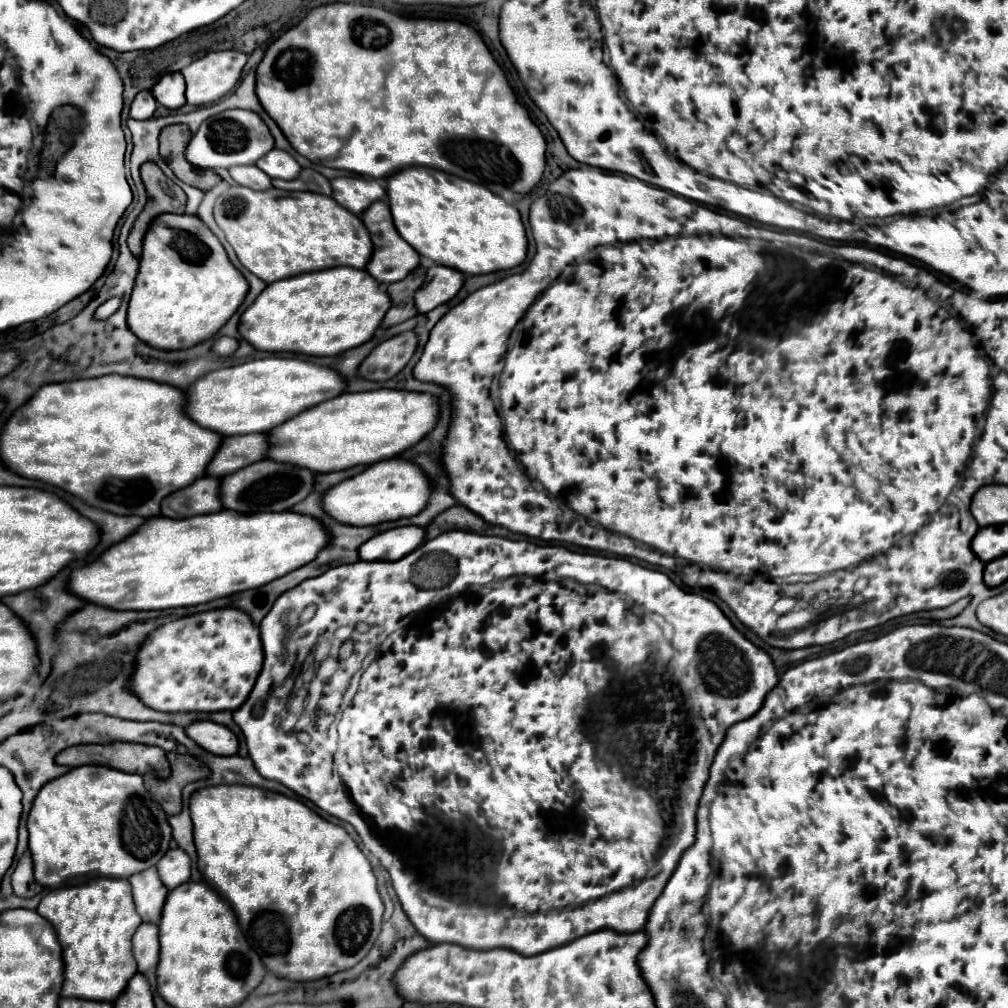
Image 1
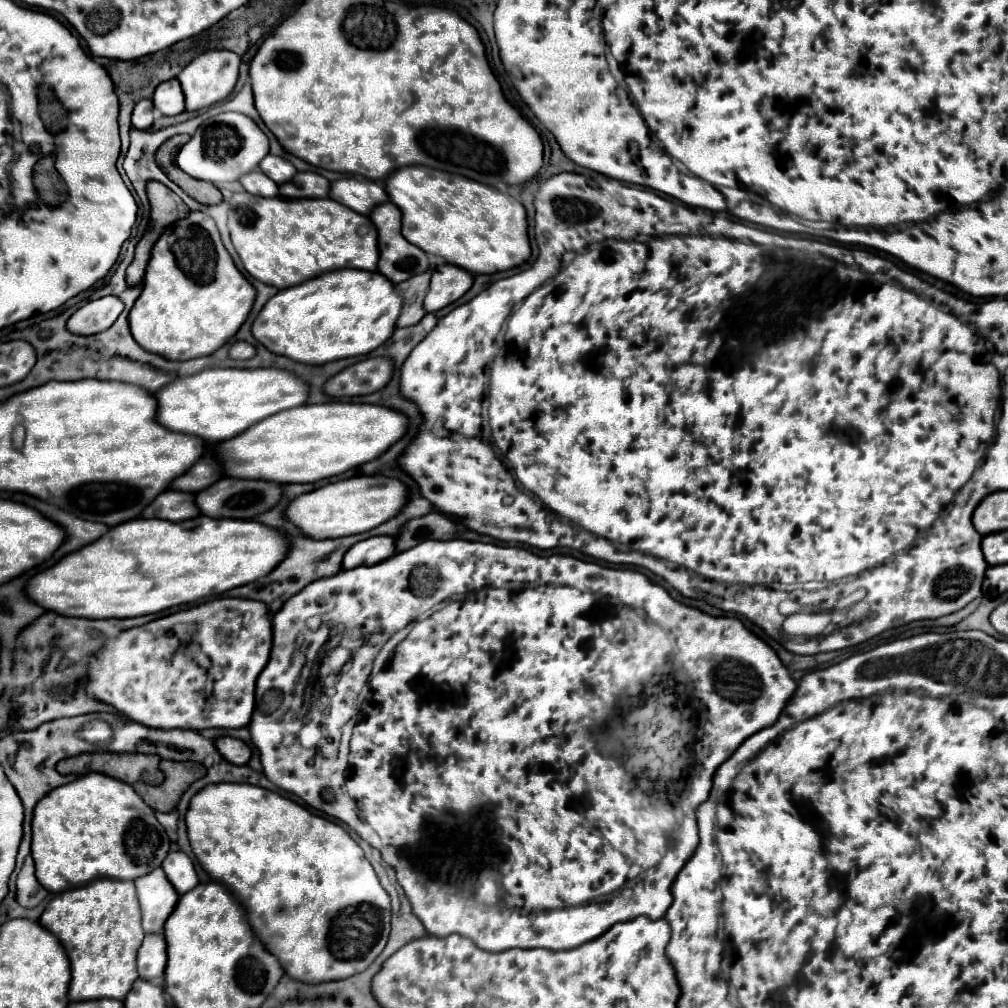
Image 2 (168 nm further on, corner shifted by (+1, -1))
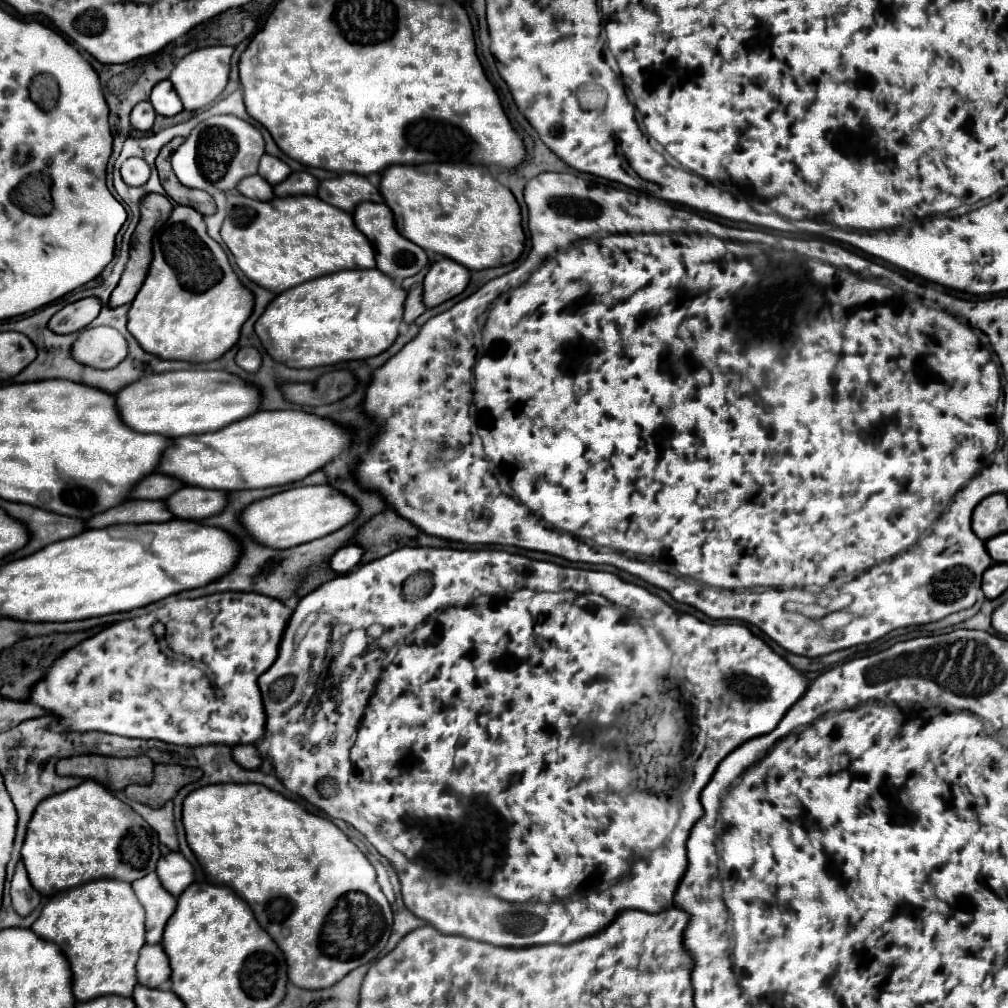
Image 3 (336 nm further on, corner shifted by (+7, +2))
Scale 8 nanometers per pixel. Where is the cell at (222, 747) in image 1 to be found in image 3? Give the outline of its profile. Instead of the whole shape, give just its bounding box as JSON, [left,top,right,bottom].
[232,744,260,770]

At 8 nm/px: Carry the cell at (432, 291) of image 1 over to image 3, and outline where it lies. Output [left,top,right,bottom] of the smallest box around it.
[424,258,470,308]

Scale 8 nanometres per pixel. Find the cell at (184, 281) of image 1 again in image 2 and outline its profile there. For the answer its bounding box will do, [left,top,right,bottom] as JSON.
[128,211,254,361]

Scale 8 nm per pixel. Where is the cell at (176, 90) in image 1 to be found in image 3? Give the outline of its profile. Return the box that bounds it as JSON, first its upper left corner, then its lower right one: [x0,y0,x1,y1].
[150,80,182,116]

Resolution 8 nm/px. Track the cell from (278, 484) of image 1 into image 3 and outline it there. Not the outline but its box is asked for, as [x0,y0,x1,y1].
[164,486,226,520]

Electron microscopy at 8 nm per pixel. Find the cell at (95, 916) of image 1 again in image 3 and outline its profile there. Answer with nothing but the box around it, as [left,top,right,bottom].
[32,880,144,1002]

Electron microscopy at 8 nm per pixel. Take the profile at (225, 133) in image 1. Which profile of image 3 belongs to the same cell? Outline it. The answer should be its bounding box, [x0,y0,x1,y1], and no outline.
[172,116,264,194]

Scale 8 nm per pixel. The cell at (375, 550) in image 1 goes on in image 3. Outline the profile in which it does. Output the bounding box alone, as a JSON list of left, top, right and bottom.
[330,544,362,574]

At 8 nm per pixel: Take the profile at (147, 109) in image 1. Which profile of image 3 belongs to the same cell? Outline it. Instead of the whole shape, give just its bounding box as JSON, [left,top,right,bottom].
[130,102,154,132]

